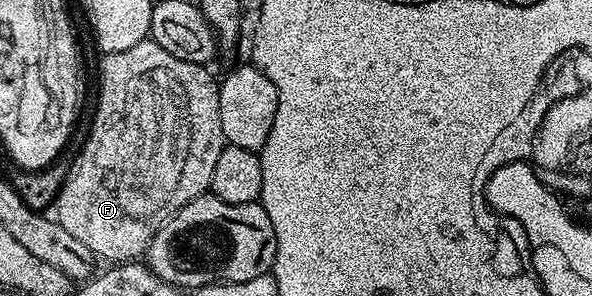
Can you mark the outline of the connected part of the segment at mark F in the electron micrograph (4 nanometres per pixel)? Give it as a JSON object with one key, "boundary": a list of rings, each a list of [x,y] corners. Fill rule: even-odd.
{"boundary":[[[153,40],[132,44],[132,48],[124,48],[124,52],[102,54],[100,60],[102,60],[102,75],[98,78],[98,107],[94,110],[94,123],[90,126],[90,135],[87,136],[82,151],[78,155],[76,153],[73,155],[70,175],[64,180],[53,209],[58,210],[56,221],[72,236],[76,236],[80,244],[85,244],[99,259],[107,258],[110,261],[107,263],[121,264],[141,259],[145,255],[163,215],[176,213],[184,204],[210,190],[212,172],[216,172],[216,160],[220,160],[220,152],[224,145],[220,128],[219,83],[216,78],[214,82],[213,76],[206,71],[207,67],[203,63],[180,60],[172,56],[172,52],[164,52],[164,48],[160,48],[160,44],[156,44]]]}

